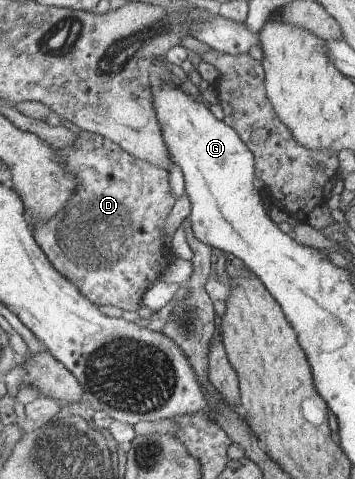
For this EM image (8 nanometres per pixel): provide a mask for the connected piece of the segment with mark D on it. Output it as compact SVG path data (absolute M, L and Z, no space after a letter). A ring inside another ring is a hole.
M84 130L77 135L72 146L63 151L62 161L78 179L78 187L74 197L58 215L42 225L33 223L36 241L52 265L71 279L96 306L141 313L147 291L154 283L160 282L160 275L164 275L164 269L172 263L173 254L164 245L166 217L176 205L176 197L168 185L168 171L148 159L128 153L108 138L94 133L88 135Z

